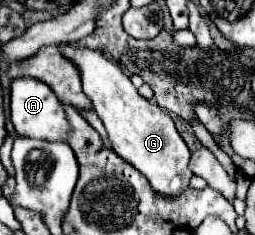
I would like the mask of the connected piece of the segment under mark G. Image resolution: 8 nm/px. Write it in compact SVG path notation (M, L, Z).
M59 44L59 48L79 68L83 92L89 96L93 110L103 120L113 150L123 160L133 164L151 182L155 192L171 198L183 194L189 188L189 180L193 178L193 172L187 166L191 152L179 136L169 112L161 110L155 102L141 98L121 66L107 60L101 52L81 50L69 44Z

